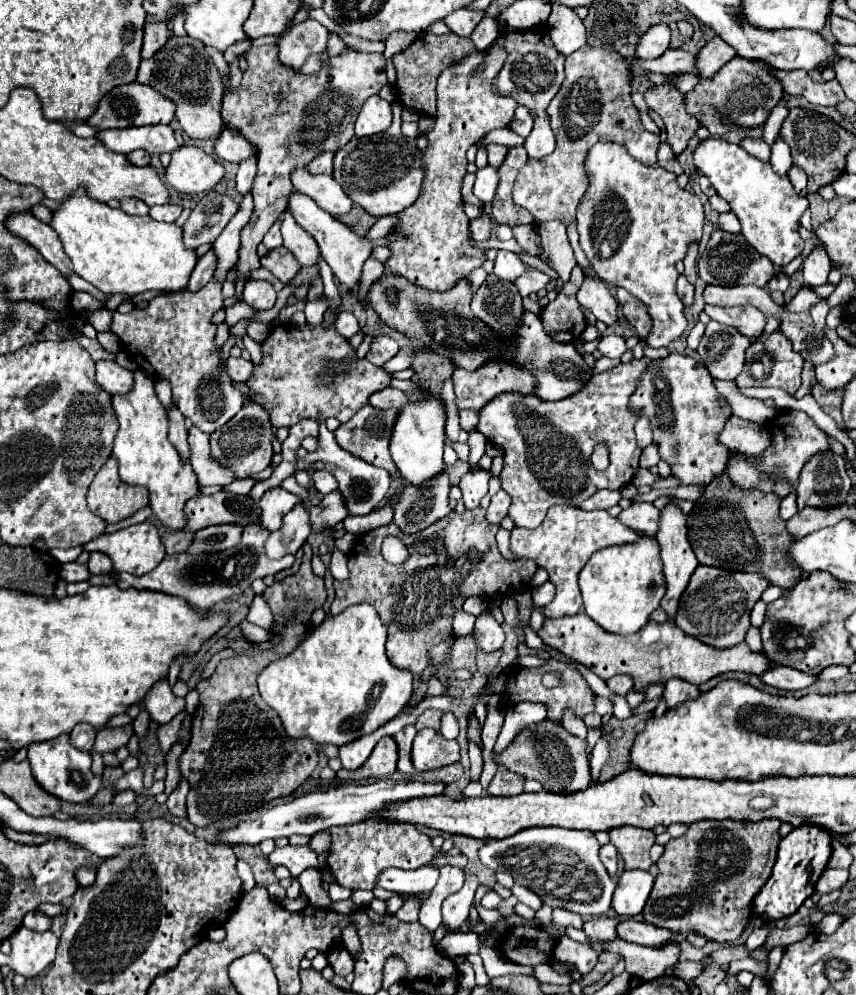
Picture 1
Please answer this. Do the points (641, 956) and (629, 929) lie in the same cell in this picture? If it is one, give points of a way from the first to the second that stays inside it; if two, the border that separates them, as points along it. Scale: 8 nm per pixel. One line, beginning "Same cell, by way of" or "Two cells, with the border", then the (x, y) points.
Two cells, with the border (618, 938), (652, 948), (665, 947), (665, 945), (668, 945), (668, 942), (678, 942)

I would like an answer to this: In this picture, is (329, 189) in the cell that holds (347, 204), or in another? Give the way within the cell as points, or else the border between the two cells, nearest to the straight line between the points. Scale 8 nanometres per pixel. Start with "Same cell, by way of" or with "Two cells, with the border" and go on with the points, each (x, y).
Same cell, by way of (338, 199)

